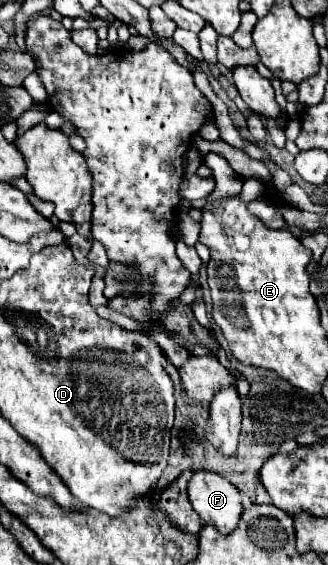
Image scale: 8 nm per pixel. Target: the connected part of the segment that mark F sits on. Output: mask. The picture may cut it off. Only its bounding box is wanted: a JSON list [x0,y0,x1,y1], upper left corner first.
[187,470,243,534]

